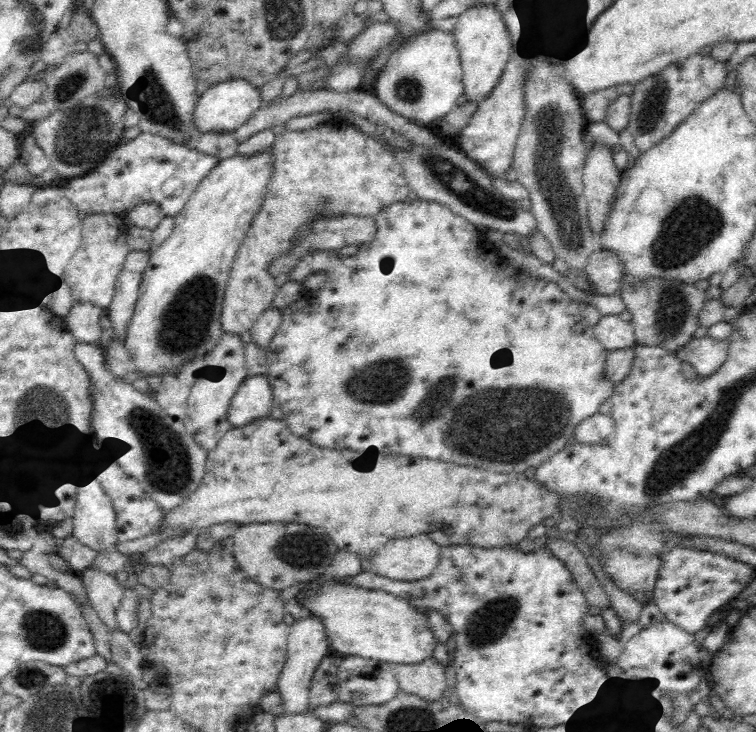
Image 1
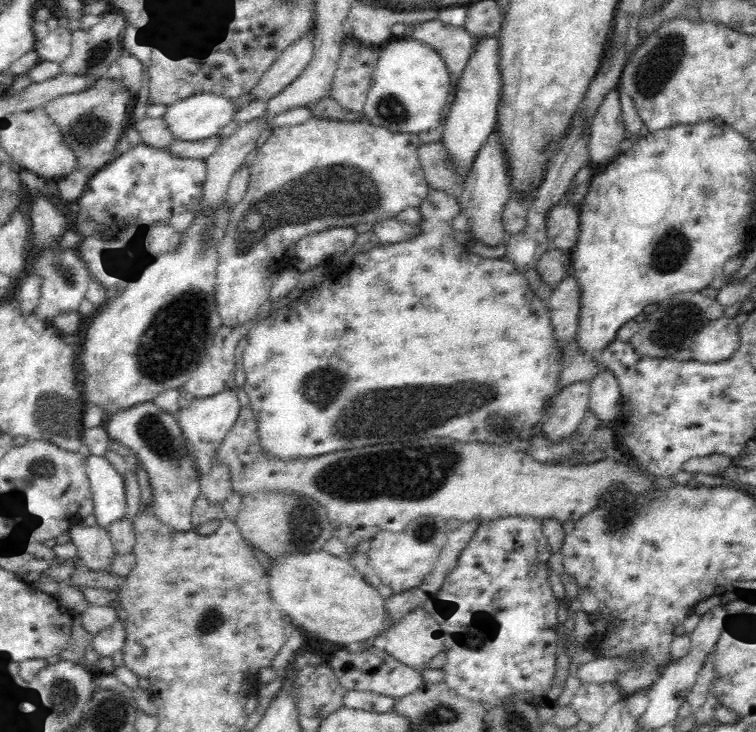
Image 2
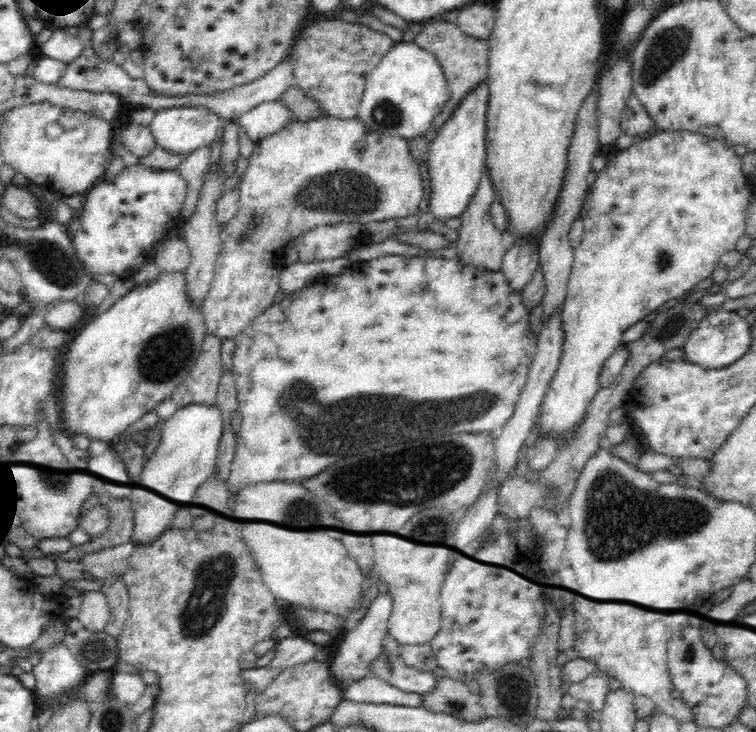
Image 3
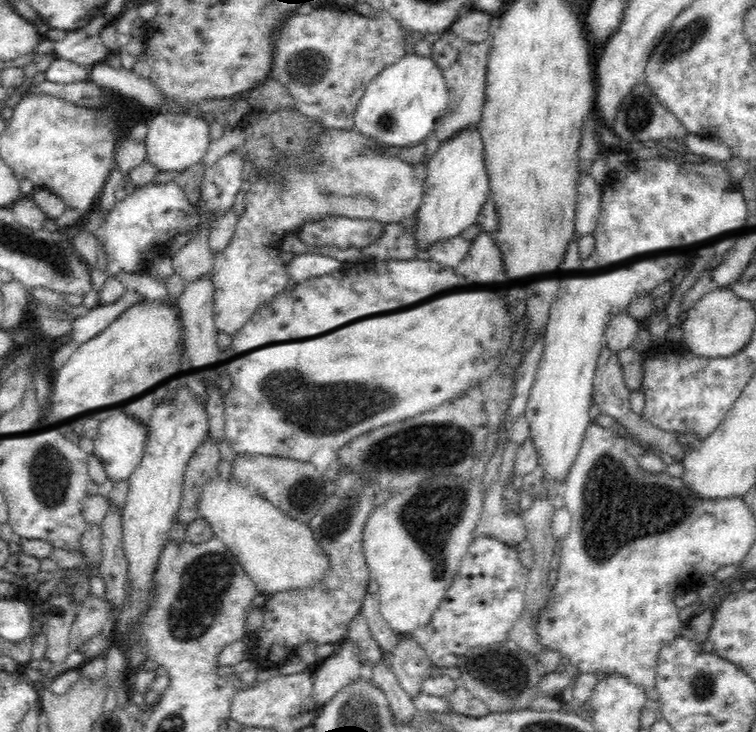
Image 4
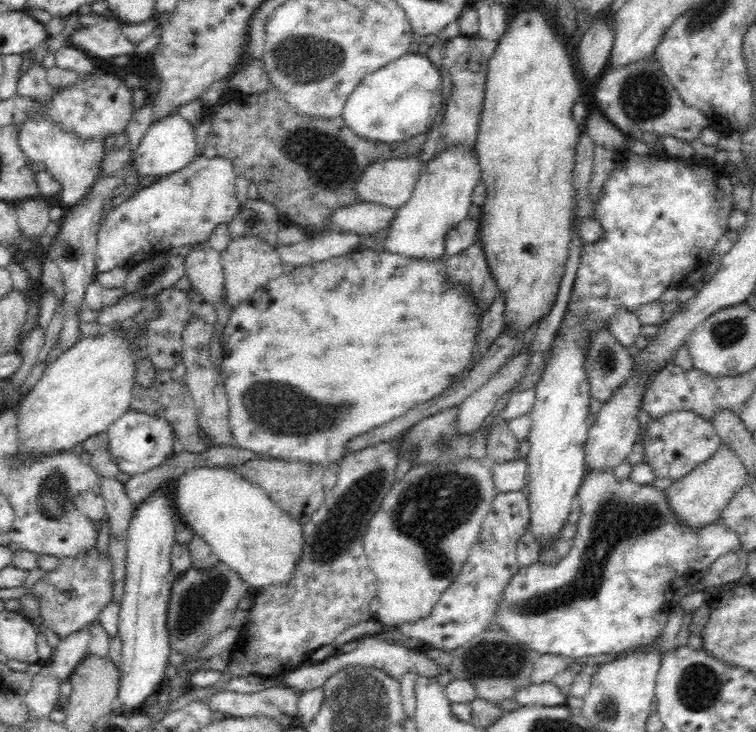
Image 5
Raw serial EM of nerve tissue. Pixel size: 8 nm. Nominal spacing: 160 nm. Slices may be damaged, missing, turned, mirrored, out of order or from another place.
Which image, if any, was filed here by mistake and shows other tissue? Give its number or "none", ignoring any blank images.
none

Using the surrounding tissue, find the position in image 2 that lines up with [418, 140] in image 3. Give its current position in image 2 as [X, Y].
[419, 137]

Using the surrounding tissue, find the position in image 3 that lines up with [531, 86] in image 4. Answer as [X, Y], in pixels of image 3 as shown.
[529, 82]

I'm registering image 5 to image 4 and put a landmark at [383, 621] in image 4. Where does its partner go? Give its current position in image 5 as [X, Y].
[385, 626]

